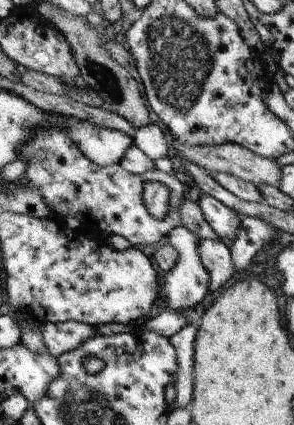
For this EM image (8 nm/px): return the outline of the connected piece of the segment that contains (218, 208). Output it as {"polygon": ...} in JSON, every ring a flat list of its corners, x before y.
{"polygon":[[199,192,199,198,196,203,201,209,205,220,209,223,209,226,215,230,215,234,224,243,229,243,229,240,236,238,240,220,234,210,231,210,222,202,219,202,217,198,213,198,213,196,205,192]]}

